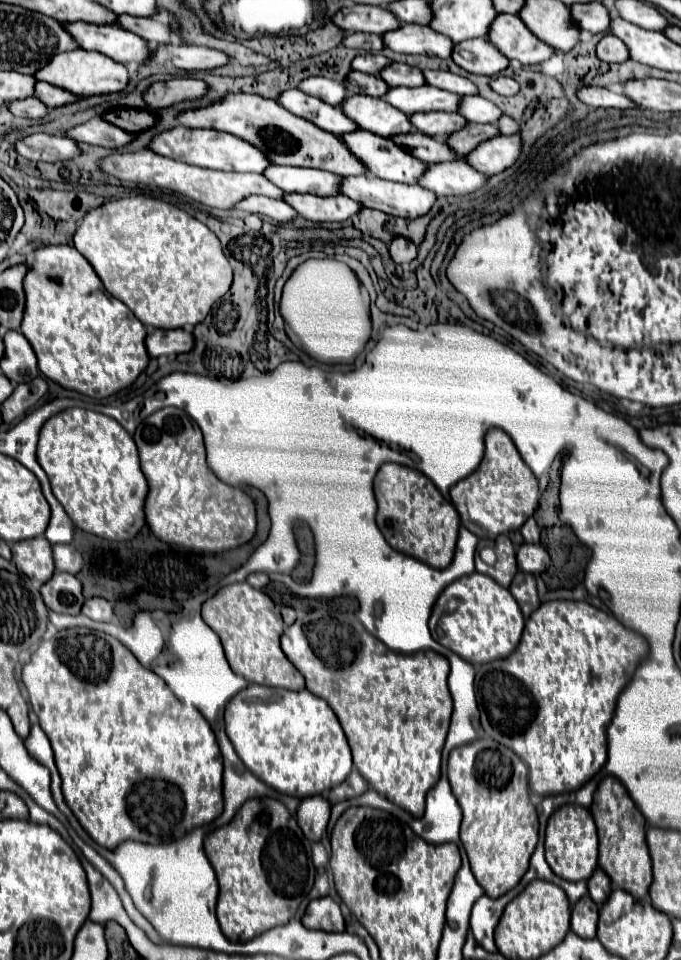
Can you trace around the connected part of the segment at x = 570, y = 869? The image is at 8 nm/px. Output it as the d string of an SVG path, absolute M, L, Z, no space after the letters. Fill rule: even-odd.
M563 805L551 815L545 831L545 857L549 867L561 879L587 881L597 869L597 847L597 827L591 819L589 809L581 805Z

